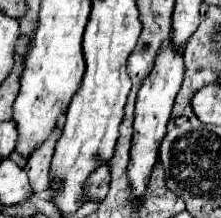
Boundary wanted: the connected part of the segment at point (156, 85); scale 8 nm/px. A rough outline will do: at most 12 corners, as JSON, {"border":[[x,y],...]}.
{"border":[[159,50],[135,102],[129,180],[145,192],[175,96],[183,52]]}

